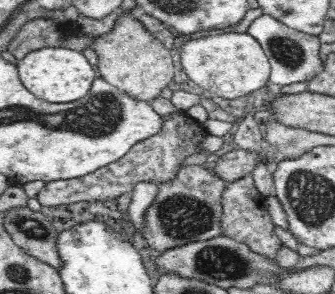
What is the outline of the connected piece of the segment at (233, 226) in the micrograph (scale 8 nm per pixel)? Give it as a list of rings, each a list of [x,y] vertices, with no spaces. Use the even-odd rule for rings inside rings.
[[[251,174],[227,185],[222,194],[222,205],[223,214],[220,221],[223,235],[236,239],[237,242],[249,244],[253,251],[265,255],[265,257],[276,259],[276,254],[282,247],[282,243],[273,230],[274,222],[267,210],[265,197],[253,185]]]

